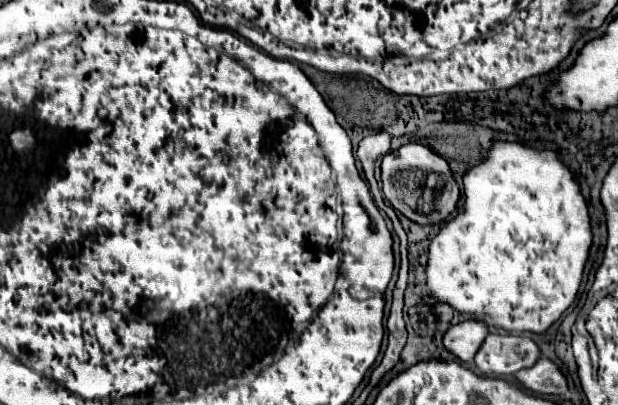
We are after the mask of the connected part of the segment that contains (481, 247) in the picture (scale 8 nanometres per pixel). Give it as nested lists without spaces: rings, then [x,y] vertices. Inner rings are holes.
[[[496,143],[490,149],[486,161],[482,161],[480,165],[466,171],[466,175],[464,175],[464,197],[466,199],[464,199],[462,211],[458,211],[458,215],[454,219],[444,223],[440,233],[430,243],[426,275],[428,275],[428,285],[430,285],[432,299],[450,303],[454,309],[458,309],[462,313],[486,313],[486,317],[490,317],[494,325],[498,325],[506,331],[532,331],[532,333],[546,331],[554,321],[560,319],[560,315],[574,301],[574,297],[578,293],[578,287],[580,287],[580,281],[582,281],[582,269],[584,269],[584,263],[588,259],[588,249],[592,245],[590,215],[588,215],[588,207],[586,207],[586,201],[580,193],[578,183],[568,173],[568,169],[564,169],[564,163],[554,153],[548,153],[548,151],[536,153],[536,149],[528,149],[520,143]]]

